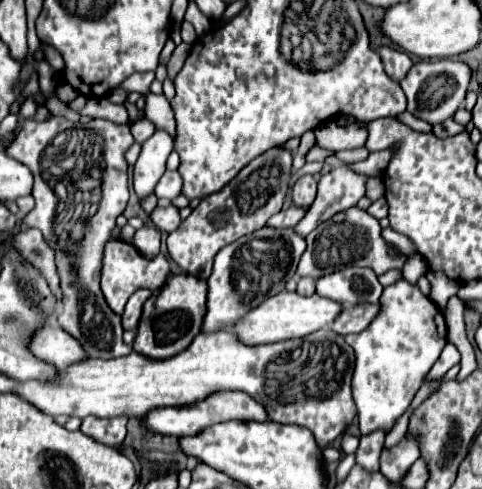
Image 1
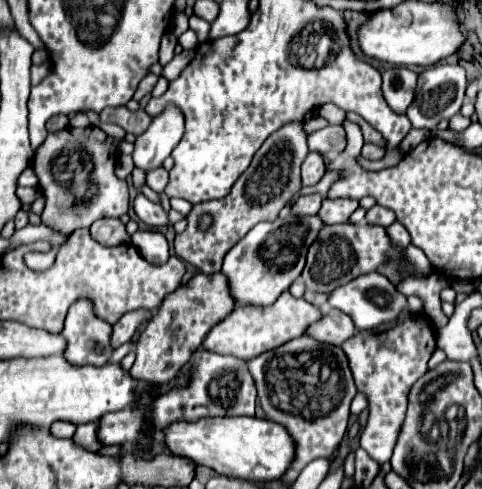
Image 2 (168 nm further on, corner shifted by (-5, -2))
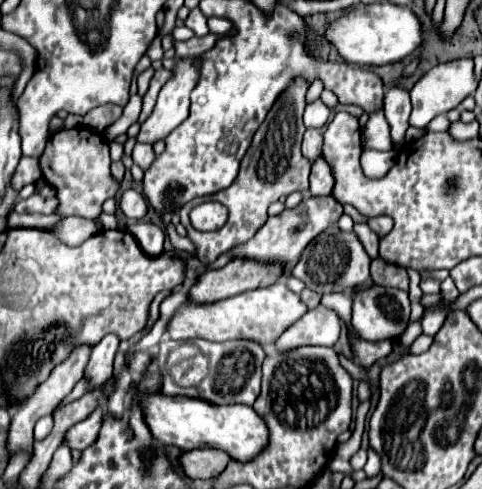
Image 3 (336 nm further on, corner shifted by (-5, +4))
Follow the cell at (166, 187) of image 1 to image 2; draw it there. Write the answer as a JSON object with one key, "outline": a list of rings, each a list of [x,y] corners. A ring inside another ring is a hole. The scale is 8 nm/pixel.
{"outline":[[[155,168],[151,172],[145,172],[145,178],[147,178],[147,186],[155,192],[163,192],[165,186],[167,186],[167,180],[169,180],[169,172],[165,168]]]}

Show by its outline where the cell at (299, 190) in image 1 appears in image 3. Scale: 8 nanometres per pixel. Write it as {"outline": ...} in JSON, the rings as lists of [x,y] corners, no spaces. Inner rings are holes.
{"outline":[[[307,130],[303,138],[303,156],[309,162],[315,162],[323,154],[323,136],[319,130]]]}

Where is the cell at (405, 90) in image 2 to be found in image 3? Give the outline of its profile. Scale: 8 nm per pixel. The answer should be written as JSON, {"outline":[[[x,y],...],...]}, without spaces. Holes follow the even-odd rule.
{"outline":[[[399,84],[389,86],[385,92],[385,118],[391,126],[391,138],[393,146],[401,144],[405,138],[405,130],[409,128],[409,114],[411,114],[411,102],[409,102],[409,90],[401,88]]]}

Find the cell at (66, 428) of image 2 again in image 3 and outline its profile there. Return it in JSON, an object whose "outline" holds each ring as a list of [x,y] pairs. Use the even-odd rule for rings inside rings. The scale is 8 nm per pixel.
{"outline":[[[43,416],[35,426],[35,440],[43,440],[53,430],[53,416]]]}

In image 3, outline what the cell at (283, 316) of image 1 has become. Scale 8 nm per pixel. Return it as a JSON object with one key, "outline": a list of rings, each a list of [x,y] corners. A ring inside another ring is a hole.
{"outline":[[[279,278],[275,284],[267,288],[257,288],[251,292],[243,292],[239,296],[227,298],[215,304],[187,304],[175,312],[167,330],[173,340],[195,340],[203,338],[209,342],[225,342],[225,340],[253,340],[263,348],[273,348],[273,342],[307,312],[307,306],[301,302],[299,294],[287,288],[287,282]]]}

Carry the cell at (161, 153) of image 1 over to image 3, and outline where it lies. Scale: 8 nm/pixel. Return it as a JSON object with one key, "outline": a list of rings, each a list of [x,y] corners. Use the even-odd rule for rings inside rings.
{"outline":[[[179,60],[173,68],[173,78],[161,88],[151,116],[141,124],[137,142],[155,144],[157,140],[165,140],[189,116],[189,94],[195,84],[197,66],[193,60]]]}

